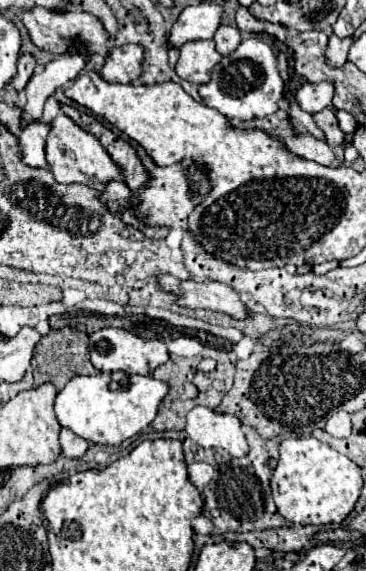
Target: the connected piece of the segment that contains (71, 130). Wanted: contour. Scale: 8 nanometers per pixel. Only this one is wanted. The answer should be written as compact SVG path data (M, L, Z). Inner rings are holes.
M61 115L51 121L51 131L47 139L47 163L59 183L81 183L89 187L105 187L109 181L117 181L123 177L119 165L111 159L111 155L103 149L99 139L89 131L75 125L67 115Z

